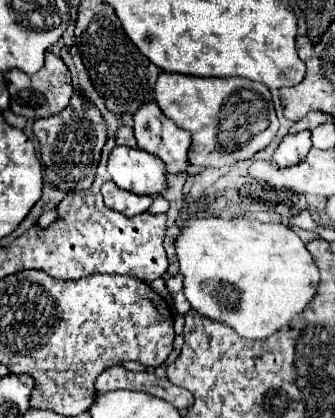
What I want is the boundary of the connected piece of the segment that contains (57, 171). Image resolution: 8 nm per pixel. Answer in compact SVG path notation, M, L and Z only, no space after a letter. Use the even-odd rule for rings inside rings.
M75 87L69 105L57 115L35 119L33 133L41 145L41 161L49 181L61 191L89 189L95 179L95 159L101 157L107 143L107 125L93 101L89 101L81 89Z

